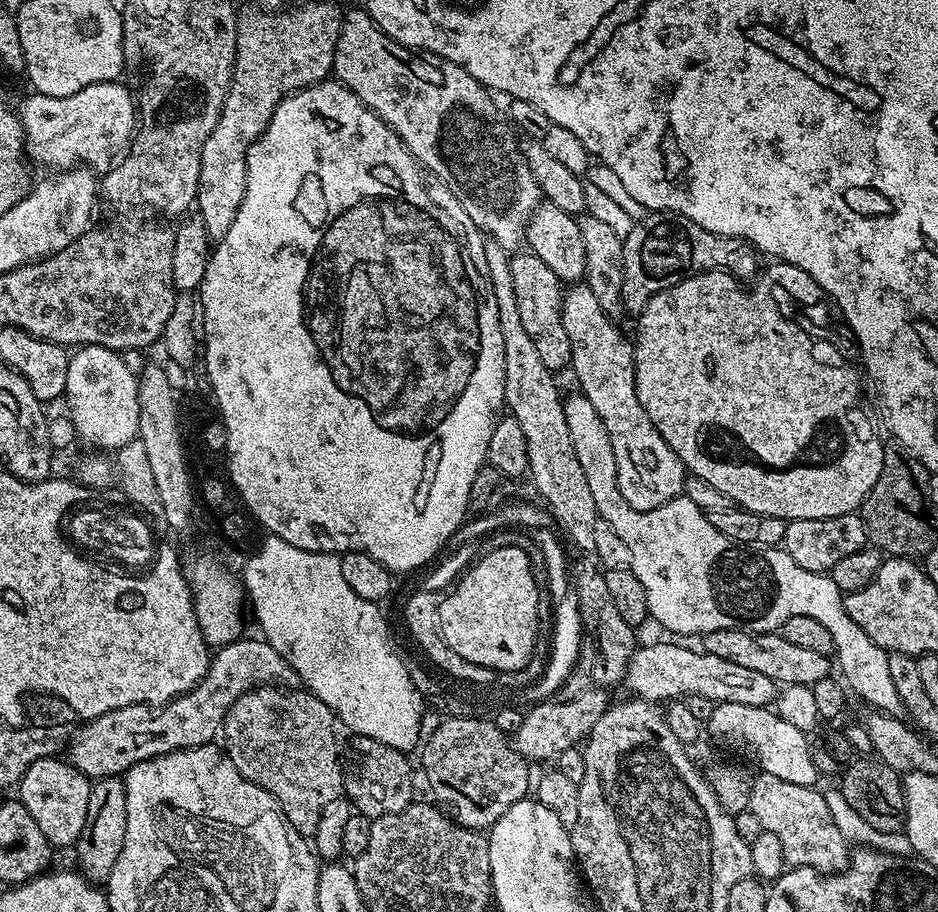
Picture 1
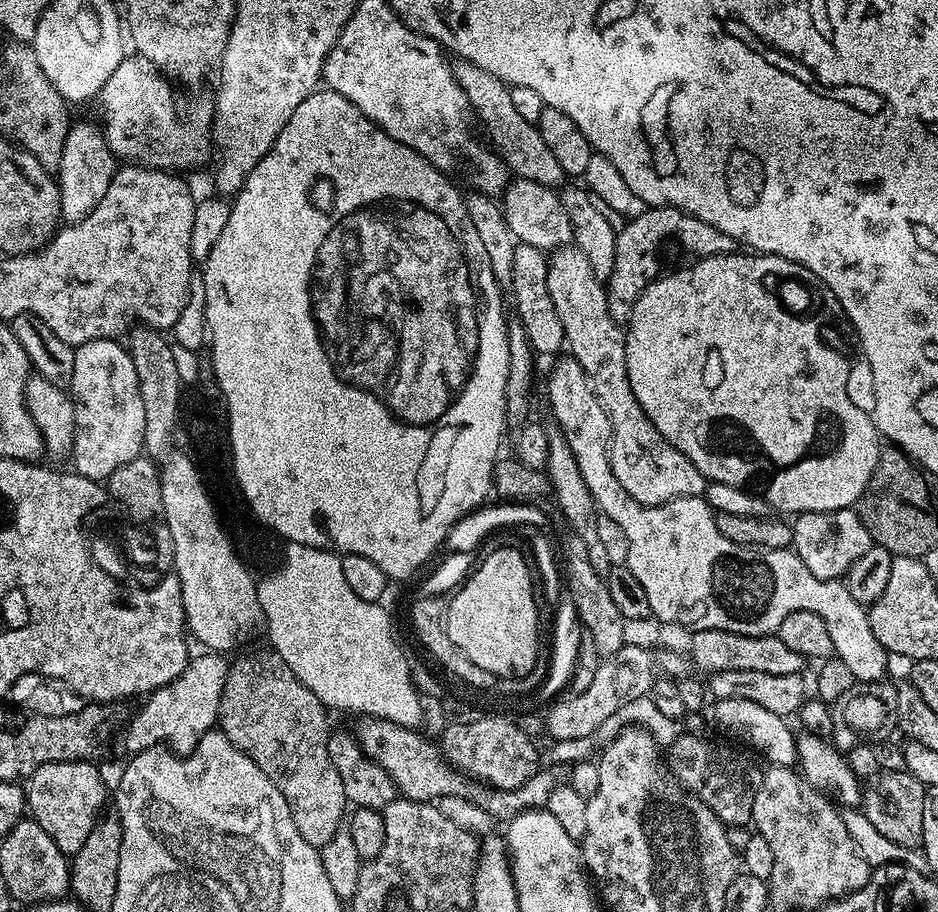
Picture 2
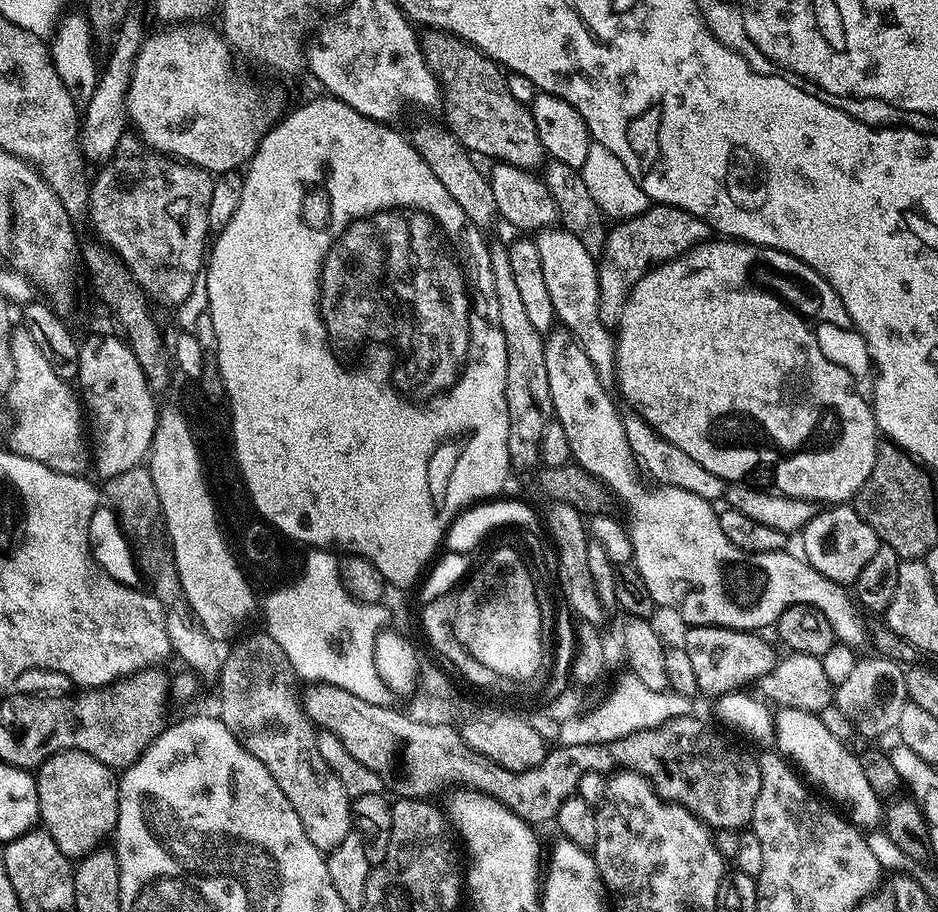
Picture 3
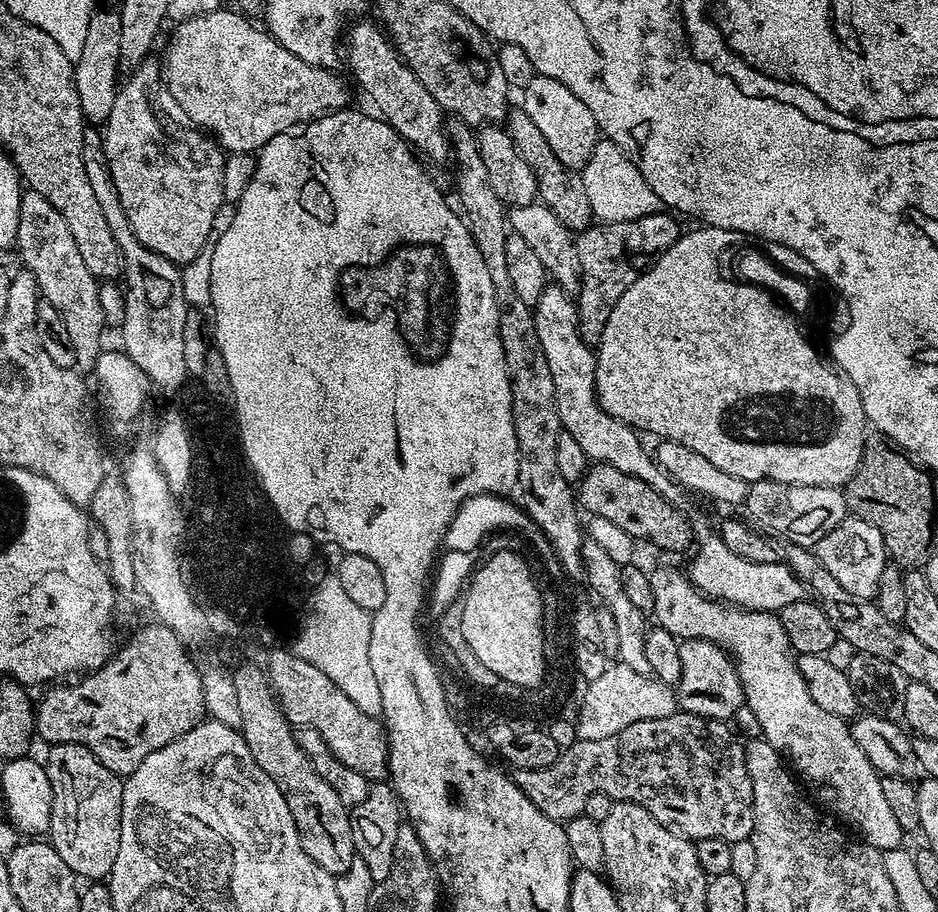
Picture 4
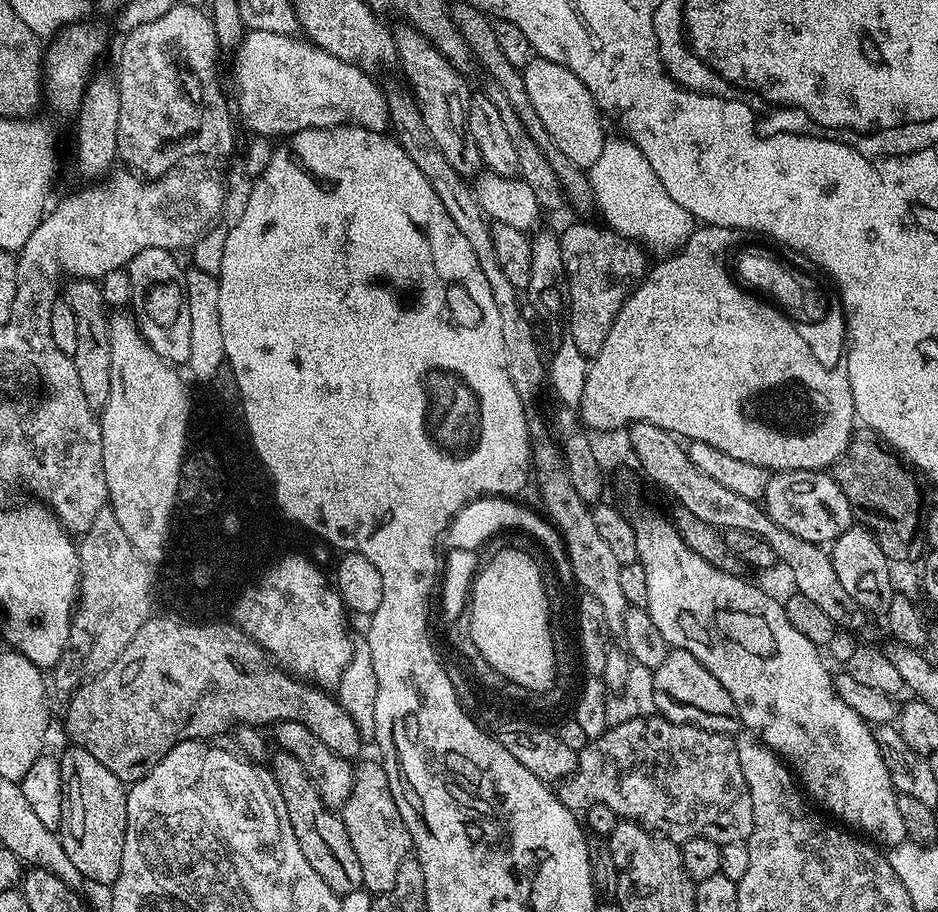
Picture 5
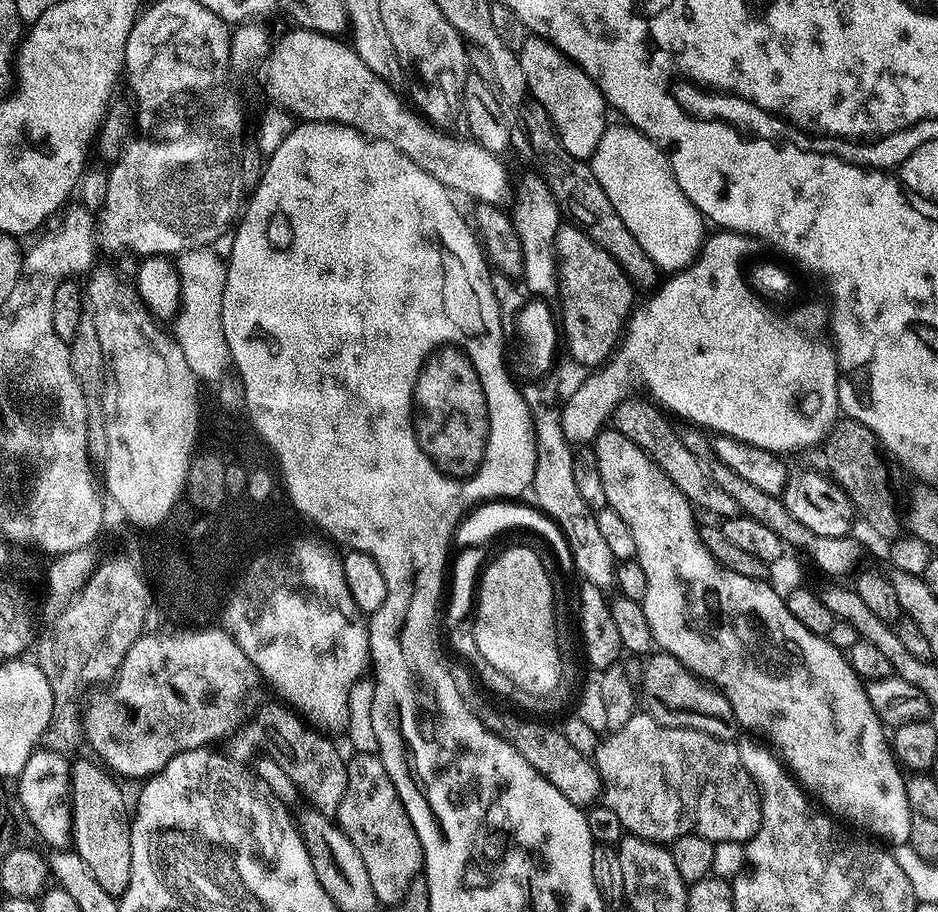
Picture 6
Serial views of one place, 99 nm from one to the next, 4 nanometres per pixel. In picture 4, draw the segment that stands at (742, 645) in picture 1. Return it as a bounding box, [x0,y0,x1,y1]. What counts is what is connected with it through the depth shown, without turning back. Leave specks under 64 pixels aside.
[674,640,745,721]

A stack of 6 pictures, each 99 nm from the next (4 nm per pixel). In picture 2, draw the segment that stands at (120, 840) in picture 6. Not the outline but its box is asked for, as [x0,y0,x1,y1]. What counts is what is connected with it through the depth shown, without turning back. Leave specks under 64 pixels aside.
[26,759,105,858]

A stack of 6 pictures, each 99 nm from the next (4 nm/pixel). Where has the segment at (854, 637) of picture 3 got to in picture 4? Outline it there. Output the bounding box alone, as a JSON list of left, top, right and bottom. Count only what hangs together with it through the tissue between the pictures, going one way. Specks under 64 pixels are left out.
[532,283,806,613]

